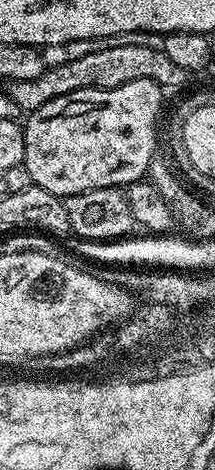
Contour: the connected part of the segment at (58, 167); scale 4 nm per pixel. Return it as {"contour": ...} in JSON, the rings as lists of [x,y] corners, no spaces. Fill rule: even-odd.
{"contour":[[[133,79],[133,83],[125,83],[116,89],[86,89],[85,91],[73,91],[69,95],[61,95],[49,103],[45,103],[40,109],[30,110],[26,114],[27,121],[23,125],[23,134],[25,135],[25,155],[23,156],[23,165],[29,171],[31,183],[49,191],[53,195],[61,198],[72,197],[78,193],[84,193],[90,189],[113,189],[116,187],[126,187],[134,181],[144,180],[148,176],[151,161],[157,155],[155,149],[155,124],[159,121],[159,112],[163,109],[164,90],[157,83],[149,79]]]}

